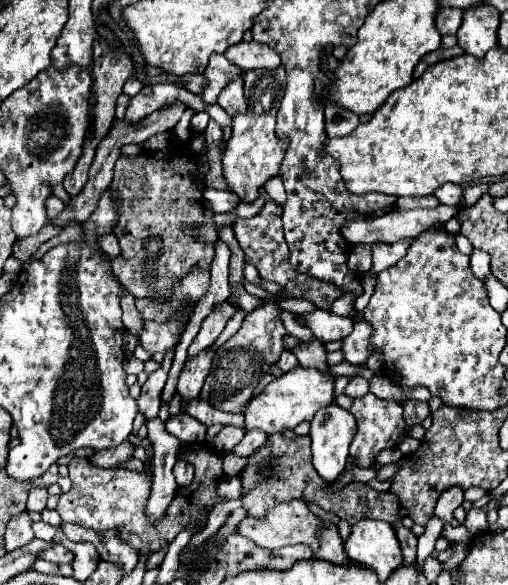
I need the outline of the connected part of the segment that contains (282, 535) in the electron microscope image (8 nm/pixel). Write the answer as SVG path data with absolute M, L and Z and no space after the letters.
M293 500L289 504L279 504L273 512L269 512L269 516L265 516L263 520L253 520L253 518L245 518L239 522L237 532L251 538L257 546L261 548L269 548L269 550L277 550L281 546L289 546L289 544L309 544L309 548L317 554L317 550L321 548L321 538L319 532L325 528L325 520L321 520L317 514L313 514L313 510L309 508L307 502L303 500Z

